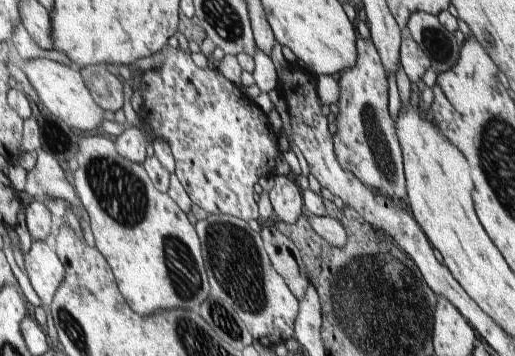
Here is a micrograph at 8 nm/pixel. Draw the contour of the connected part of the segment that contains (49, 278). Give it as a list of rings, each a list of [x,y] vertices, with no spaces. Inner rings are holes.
[[[33,241],[30,251],[24,255],[24,262],[32,288],[42,300],[42,305],[49,307],[54,293],[66,277],[62,261],[45,241]]]

